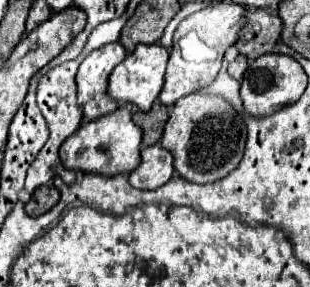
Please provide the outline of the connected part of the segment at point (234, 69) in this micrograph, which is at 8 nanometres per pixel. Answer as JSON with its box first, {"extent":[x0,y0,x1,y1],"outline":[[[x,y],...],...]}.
{"extent":[229,55,247,79],"outline":[[[239,55],[233,63],[229,63],[229,75],[233,79],[241,79],[243,73],[245,73],[245,69],[247,69],[247,59],[243,55]]]}

